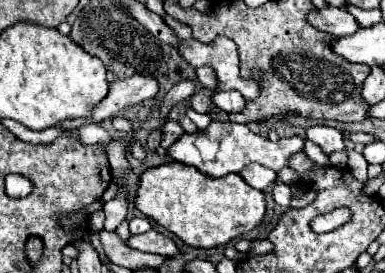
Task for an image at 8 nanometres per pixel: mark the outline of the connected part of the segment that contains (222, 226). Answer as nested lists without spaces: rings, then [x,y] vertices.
[[[166,162],[156,168],[148,168],[140,176],[140,186],[134,198],[136,208],[152,218],[162,228],[170,230],[184,244],[194,248],[214,248],[228,244],[240,234],[256,228],[266,212],[264,194],[248,186],[240,174],[228,174],[224,178],[208,178],[196,168],[180,162]]]

